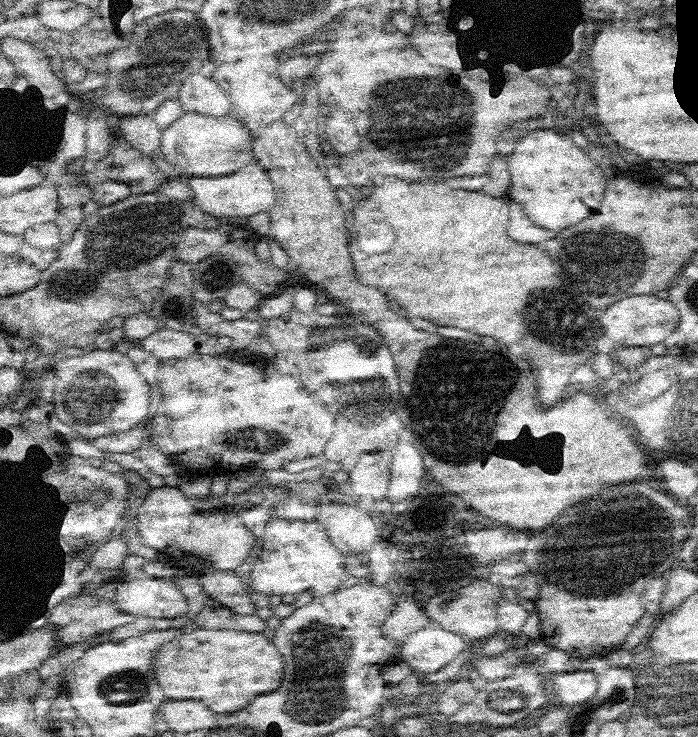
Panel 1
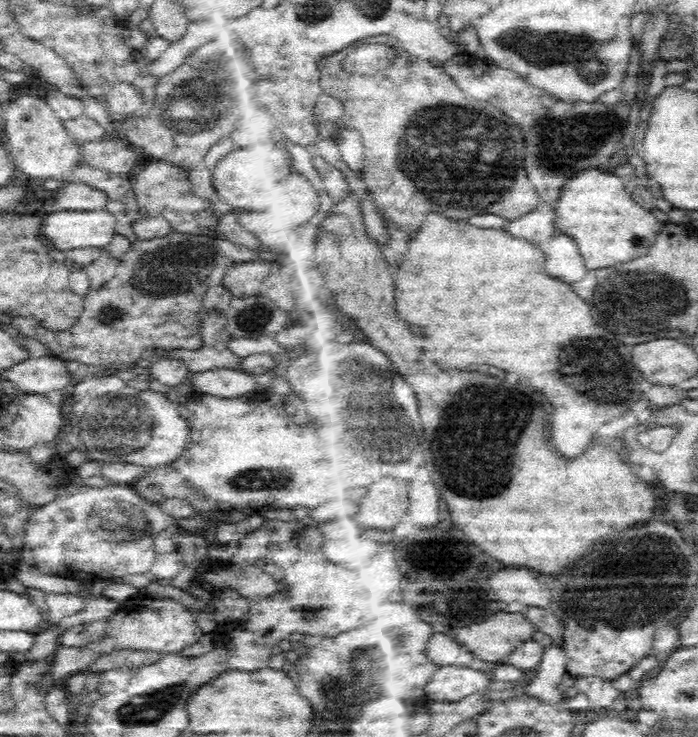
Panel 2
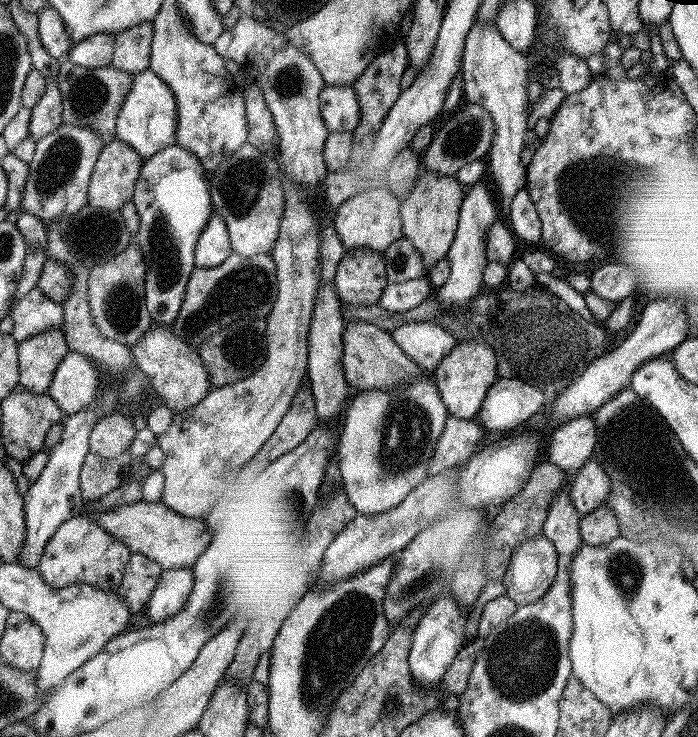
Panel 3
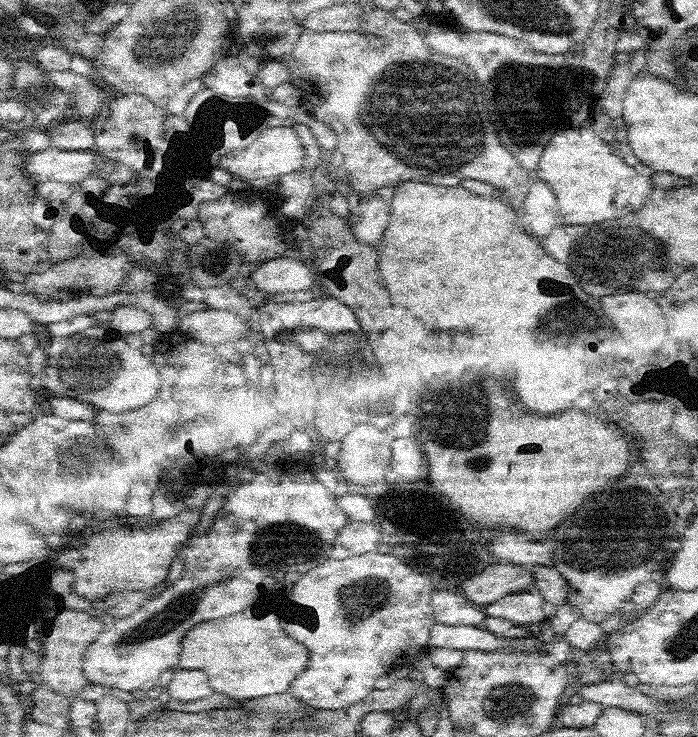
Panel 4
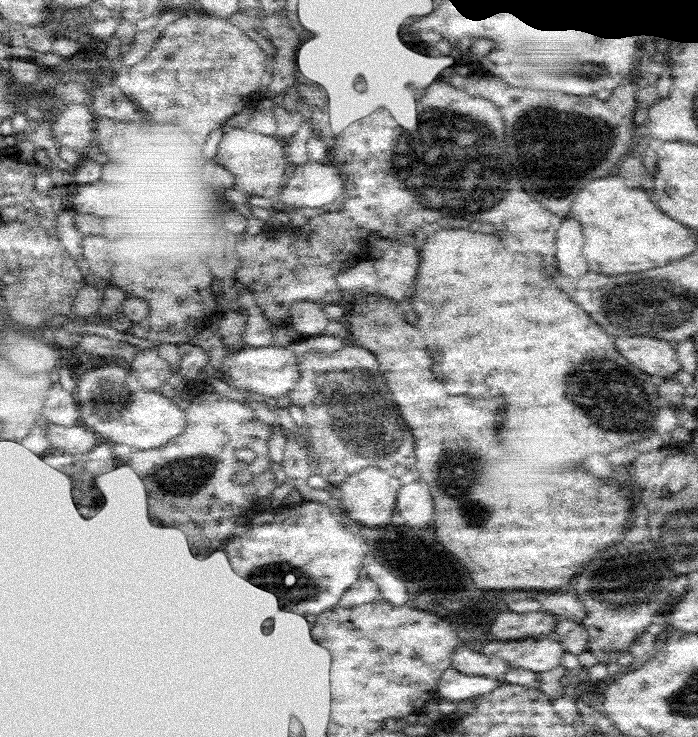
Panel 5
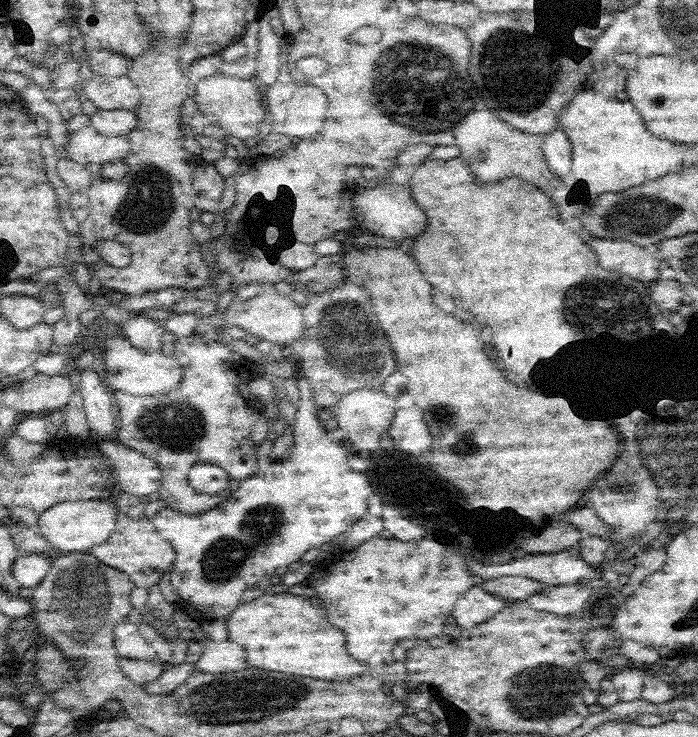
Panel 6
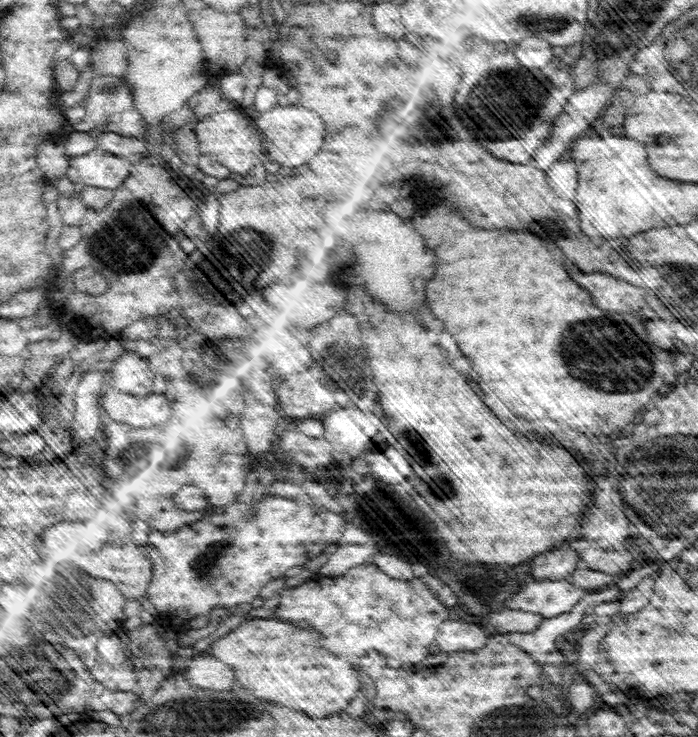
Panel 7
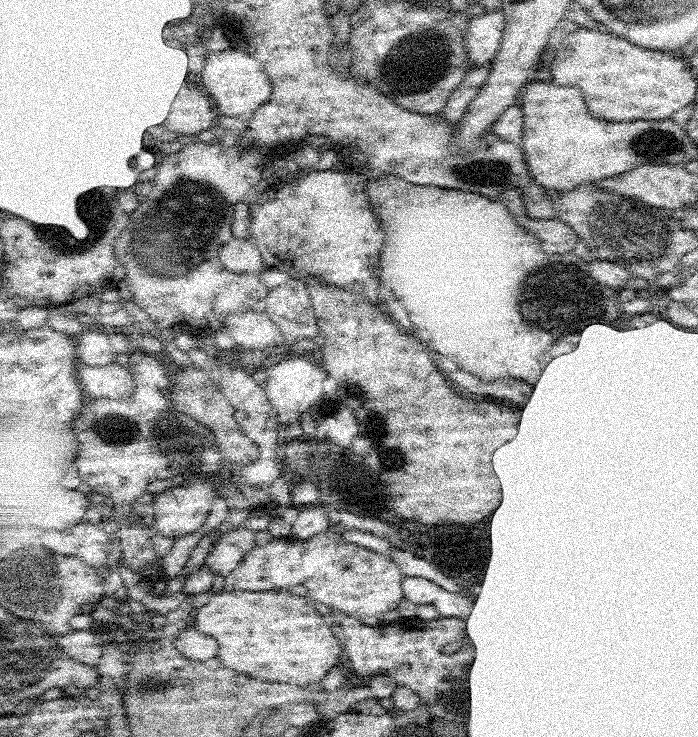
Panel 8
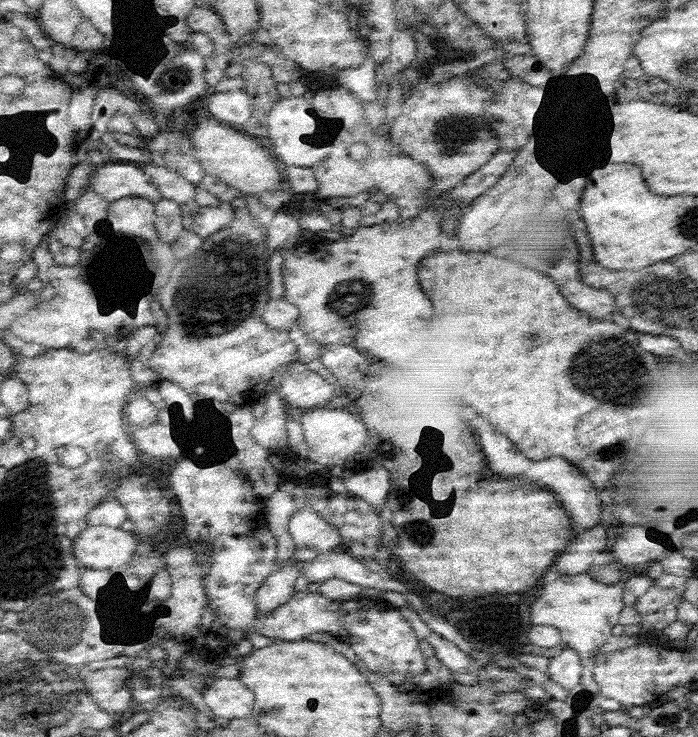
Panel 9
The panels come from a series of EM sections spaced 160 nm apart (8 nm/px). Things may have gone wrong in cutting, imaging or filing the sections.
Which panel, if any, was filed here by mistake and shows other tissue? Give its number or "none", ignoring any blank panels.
3

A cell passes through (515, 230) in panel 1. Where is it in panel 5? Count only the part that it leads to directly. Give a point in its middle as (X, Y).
(570, 243)

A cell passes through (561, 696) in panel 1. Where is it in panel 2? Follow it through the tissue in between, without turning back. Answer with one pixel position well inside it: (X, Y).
(600, 734)

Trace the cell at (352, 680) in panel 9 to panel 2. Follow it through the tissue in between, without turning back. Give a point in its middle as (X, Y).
(258, 712)

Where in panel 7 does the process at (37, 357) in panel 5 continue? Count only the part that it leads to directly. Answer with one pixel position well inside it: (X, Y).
(8, 338)

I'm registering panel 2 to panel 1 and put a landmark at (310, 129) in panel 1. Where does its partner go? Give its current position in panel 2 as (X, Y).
(353, 153)

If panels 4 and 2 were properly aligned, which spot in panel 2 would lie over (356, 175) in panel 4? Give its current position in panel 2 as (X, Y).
(382, 219)

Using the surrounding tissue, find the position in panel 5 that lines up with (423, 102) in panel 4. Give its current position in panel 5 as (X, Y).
(455, 144)

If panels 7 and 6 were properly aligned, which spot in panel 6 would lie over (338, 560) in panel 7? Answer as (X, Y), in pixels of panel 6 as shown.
(356, 536)

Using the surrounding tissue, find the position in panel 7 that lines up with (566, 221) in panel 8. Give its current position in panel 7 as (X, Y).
(624, 280)

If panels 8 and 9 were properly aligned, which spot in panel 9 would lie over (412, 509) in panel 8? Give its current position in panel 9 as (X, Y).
(444, 570)

